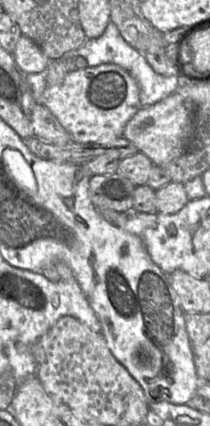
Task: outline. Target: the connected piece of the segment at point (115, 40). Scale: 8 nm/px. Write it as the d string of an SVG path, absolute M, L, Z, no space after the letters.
M110 21L104 33L93 39L87 39L85 43L78 49L66 52L60 60L80 56L85 58L89 66L98 66L104 63L116 64L127 72L136 80L140 89L140 103L142 107L148 107L156 104L164 98L172 95L178 89L179 78L178 76L163 76L156 73L148 64L144 55L131 47L120 34L115 23Z

